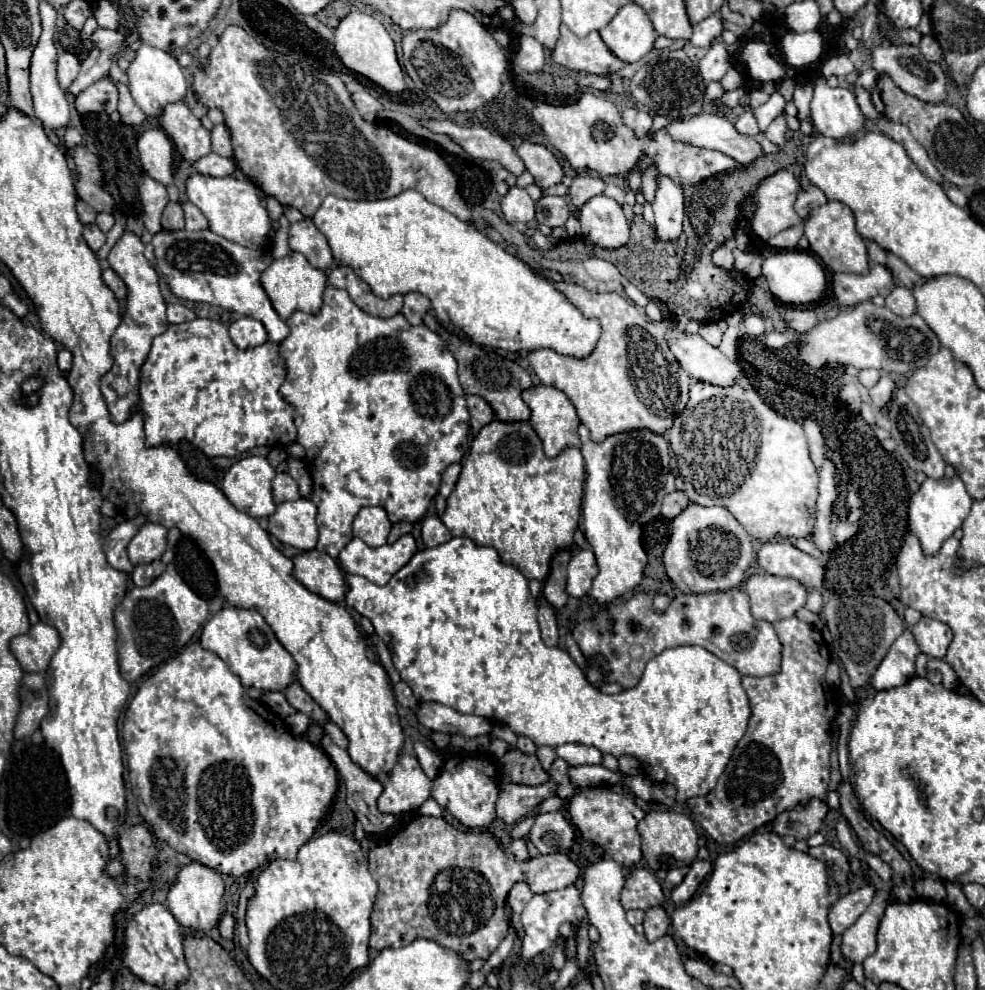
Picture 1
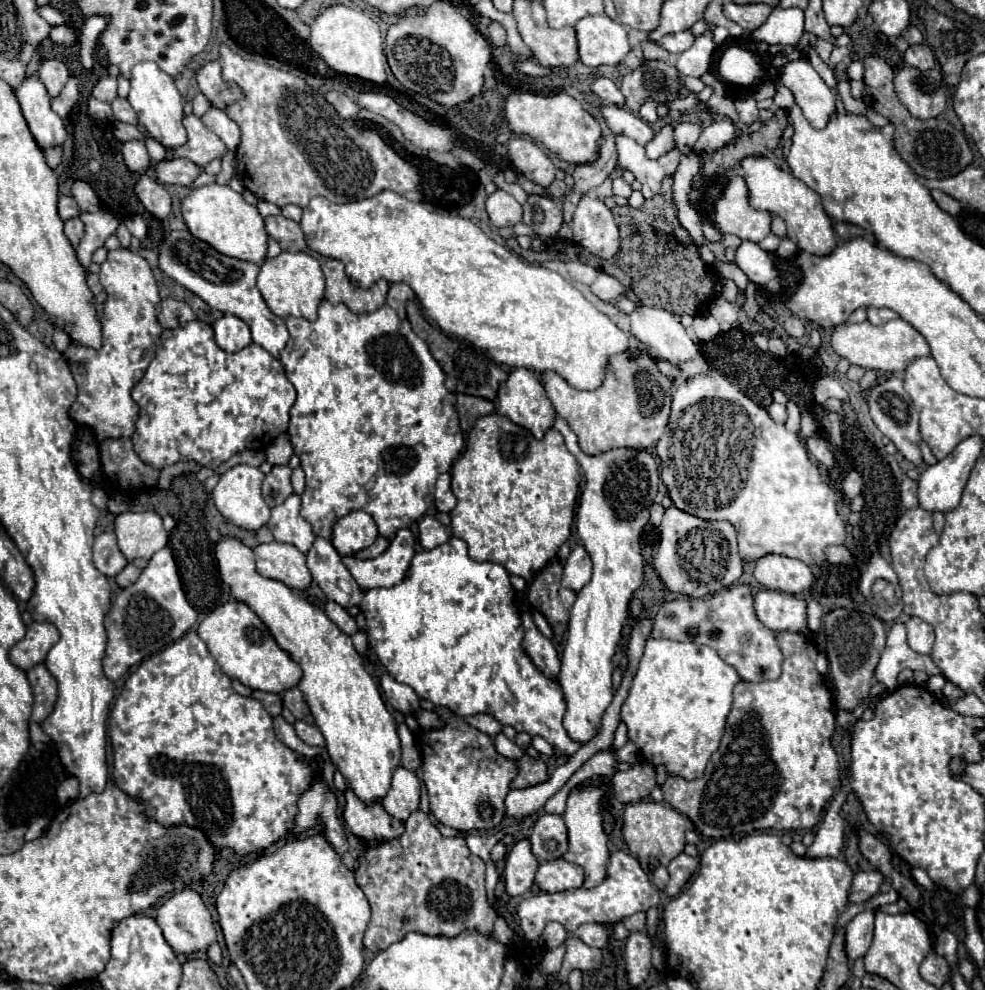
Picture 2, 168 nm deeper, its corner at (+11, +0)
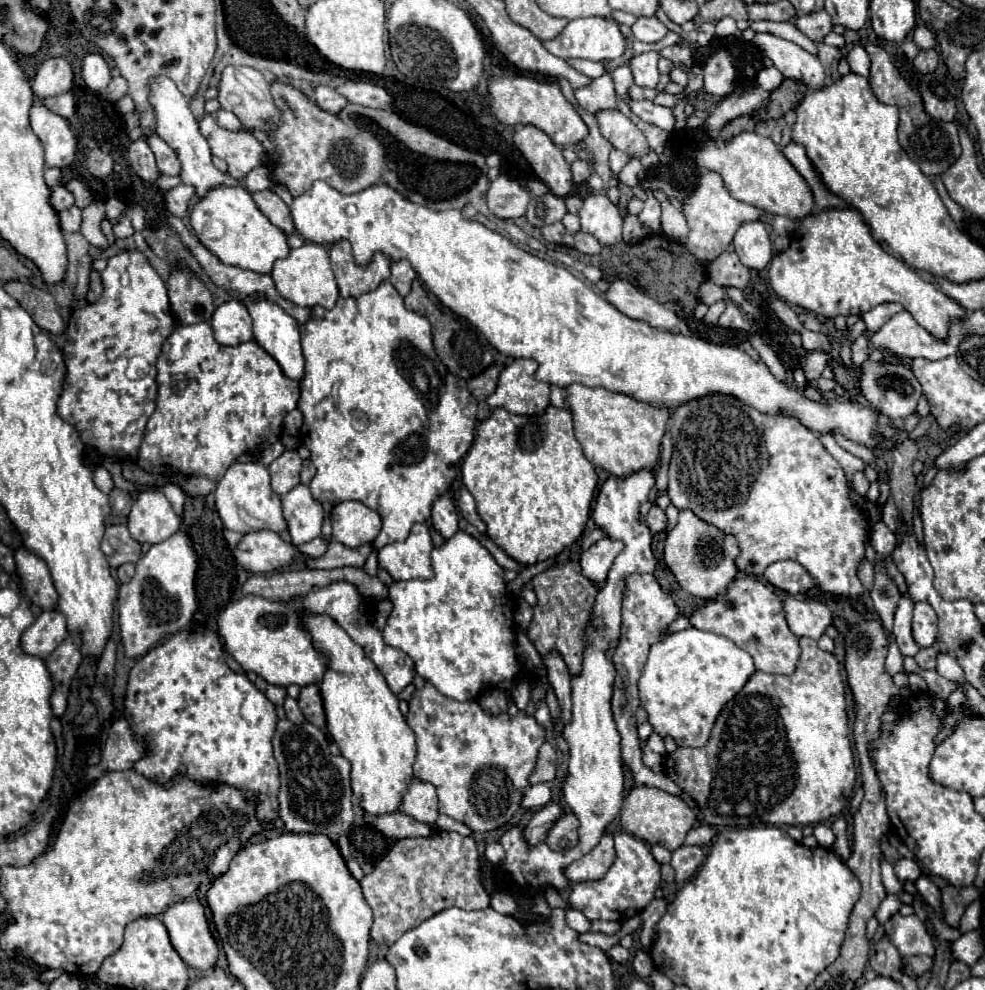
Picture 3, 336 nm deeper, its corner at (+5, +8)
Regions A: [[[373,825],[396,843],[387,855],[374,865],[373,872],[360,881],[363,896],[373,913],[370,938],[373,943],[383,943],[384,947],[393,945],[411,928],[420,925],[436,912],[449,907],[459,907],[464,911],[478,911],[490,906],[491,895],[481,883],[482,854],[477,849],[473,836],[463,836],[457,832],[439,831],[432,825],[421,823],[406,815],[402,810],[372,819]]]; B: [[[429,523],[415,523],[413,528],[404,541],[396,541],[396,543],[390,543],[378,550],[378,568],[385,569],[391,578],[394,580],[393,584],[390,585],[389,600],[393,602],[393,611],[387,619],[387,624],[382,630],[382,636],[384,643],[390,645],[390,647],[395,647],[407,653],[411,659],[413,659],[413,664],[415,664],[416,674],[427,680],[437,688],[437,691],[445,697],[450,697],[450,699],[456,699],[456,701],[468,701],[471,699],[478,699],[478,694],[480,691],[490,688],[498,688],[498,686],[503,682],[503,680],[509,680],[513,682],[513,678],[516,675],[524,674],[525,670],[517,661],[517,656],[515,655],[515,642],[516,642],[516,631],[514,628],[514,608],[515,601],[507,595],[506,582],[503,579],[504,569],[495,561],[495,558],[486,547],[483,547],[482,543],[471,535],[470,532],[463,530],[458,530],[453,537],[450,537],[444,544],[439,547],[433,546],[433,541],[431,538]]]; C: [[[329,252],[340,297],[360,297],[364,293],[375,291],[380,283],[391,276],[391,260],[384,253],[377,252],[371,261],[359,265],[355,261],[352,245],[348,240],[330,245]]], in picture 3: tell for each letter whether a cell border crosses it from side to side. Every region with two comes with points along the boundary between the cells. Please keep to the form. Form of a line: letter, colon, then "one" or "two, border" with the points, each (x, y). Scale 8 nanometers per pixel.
A: two, border (435, 829), (429, 836), (407, 837), (396, 841)
B: two, border (434, 547), (430, 553), (433, 576), (427, 579), (394, 581)
C: one

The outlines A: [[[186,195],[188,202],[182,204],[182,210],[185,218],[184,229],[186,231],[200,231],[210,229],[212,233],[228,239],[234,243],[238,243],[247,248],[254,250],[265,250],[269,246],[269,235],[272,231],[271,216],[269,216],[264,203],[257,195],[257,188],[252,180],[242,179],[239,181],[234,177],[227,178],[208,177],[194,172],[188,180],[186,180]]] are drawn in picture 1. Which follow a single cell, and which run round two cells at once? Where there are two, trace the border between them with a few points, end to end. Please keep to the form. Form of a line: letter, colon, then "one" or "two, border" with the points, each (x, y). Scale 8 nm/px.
A: two, border (188, 202), (191, 202), (205, 216), (208, 228)

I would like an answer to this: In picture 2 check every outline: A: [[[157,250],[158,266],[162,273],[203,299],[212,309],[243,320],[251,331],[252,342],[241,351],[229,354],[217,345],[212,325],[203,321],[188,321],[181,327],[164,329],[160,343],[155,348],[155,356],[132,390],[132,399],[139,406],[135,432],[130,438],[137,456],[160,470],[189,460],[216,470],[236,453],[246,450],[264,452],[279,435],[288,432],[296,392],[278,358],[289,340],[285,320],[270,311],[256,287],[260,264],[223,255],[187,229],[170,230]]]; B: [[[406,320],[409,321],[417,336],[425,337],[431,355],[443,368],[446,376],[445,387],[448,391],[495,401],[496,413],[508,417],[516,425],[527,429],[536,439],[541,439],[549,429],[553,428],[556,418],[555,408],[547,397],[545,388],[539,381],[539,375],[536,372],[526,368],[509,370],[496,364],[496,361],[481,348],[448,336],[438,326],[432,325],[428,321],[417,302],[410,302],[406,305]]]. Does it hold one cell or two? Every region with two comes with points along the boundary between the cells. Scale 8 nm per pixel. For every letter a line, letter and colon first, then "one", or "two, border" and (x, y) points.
A: two, border (252, 342), (260, 344), (277, 358)
B: two, border (509, 370), (507, 378), (497, 391), (495, 400)

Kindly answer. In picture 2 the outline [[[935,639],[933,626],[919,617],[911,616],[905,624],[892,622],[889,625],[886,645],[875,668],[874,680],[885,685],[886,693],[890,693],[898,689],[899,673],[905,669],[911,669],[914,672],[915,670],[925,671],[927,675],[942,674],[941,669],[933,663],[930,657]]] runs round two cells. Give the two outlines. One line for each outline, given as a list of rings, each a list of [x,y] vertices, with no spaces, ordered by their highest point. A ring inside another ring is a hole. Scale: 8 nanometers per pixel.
[[[911,616],[911,619],[905,623],[905,628],[909,647],[916,653],[930,655],[936,639],[933,626],[919,617]]]
[[[892,622],[889,625],[886,645],[875,668],[874,680],[885,685],[886,693],[898,689],[898,676],[905,669],[925,671],[927,675],[942,674],[930,655],[916,653],[907,644],[905,624]]]

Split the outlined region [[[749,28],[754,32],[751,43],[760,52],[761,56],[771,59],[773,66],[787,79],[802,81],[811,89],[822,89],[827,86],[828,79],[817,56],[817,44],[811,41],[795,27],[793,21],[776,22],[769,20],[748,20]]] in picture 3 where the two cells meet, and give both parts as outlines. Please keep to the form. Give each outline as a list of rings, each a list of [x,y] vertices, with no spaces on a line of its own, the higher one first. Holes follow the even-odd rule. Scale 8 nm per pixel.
[[[748,20],[748,22],[749,28],[752,29],[752,32],[766,32],[782,37],[782,39],[797,43],[797,45],[803,47],[805,51],[817,56],[817,44],[815,44],[814,41],[811,41],[809,37],[803,35],[803,33],[795,27],[793,21],[776,22],[769,20]]]
[[[754,32],[751,43],[761,56],[771,59],[783,77],[802,81],[811,89],[827,86],[828,79],[819,59],[797,43],[766,32]]]

